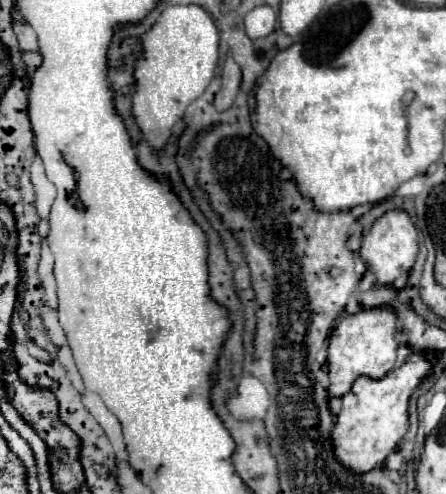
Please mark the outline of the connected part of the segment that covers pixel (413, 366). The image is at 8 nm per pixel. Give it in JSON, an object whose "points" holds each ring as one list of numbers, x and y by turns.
{"points":[[410,353,402,367,392,371,382,379,358,377,352,389,342,397,342,409,336,417,336,425,330,435,334,457,348,467,348,471,356,471,356,475,364,475,364,471,372,471,384,463,384,459,396,449,398,441,408,431,408,399,416,385,430,373,430,363,418,355]]}

